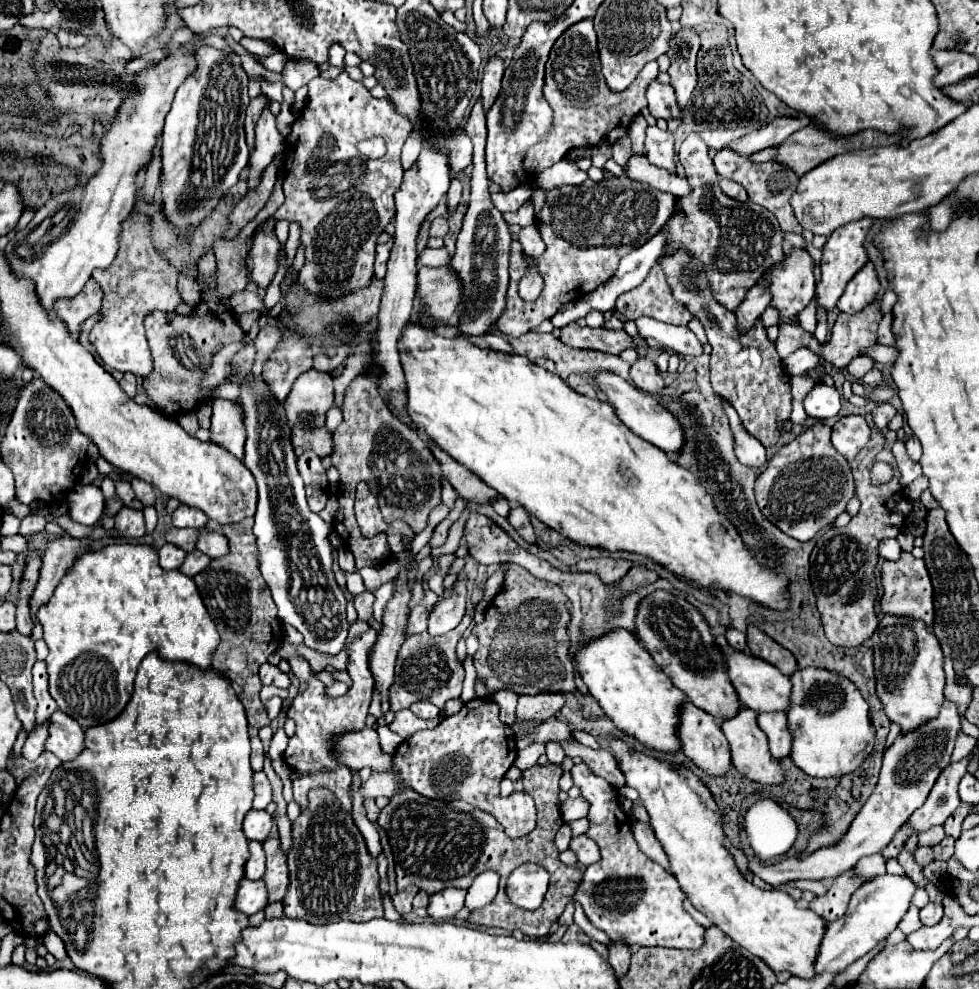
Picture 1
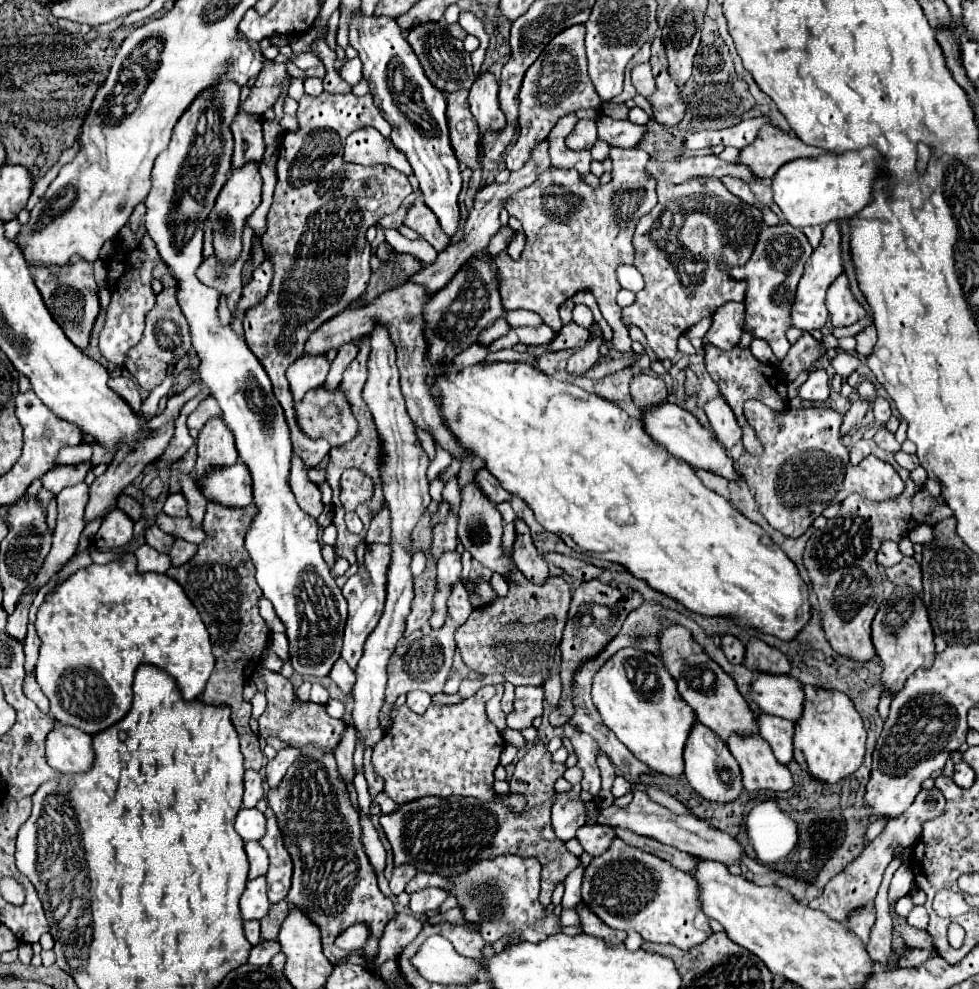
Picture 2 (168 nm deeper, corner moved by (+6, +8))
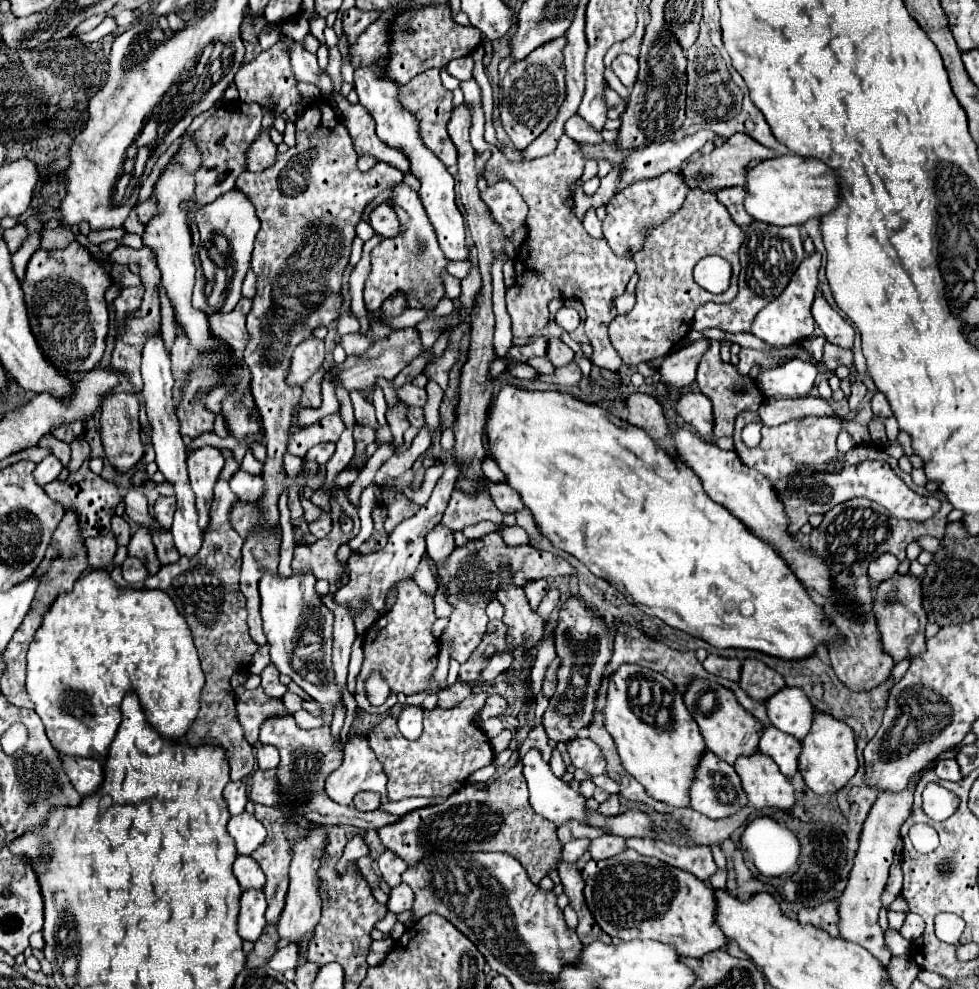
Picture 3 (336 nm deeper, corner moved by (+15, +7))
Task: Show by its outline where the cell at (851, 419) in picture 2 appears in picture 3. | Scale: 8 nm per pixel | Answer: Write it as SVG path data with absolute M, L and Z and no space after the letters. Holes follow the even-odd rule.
M853 380L851 382L851 396L849 396L849 408L851 410L857 410L857 406L863 402L863 398L865 398L865 394L867 394L867 388L861 384L861 382L857 382L857 380Z

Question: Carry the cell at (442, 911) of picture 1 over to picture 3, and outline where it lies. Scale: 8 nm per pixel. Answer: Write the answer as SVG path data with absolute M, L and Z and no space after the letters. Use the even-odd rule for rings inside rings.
M399 884L397 888L391 890L389 902L387 902L387 910L401 914L405 910L411 910L413 906L413 890L407 884Z

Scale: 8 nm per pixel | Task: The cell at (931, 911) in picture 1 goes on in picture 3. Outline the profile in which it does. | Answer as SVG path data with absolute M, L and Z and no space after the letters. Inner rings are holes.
M907 912L907 918L905 918L903 926L901 926L901 936L905 940L913 942L913 940L917 940L923 934L923 928L925 928L923 918L917 916L917 914L913 914L913 912Z

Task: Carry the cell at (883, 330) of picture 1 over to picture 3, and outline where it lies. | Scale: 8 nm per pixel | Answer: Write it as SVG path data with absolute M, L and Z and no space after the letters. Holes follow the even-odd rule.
M825 344L823 360L829 370L835 370L839 364L853 366L853 350L851 348L837 348L837 344Z

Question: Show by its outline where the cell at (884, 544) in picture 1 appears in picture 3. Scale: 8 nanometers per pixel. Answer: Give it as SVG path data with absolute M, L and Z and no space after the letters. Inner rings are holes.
M881 554L881 558L875 558L869 564L869 578L883 582L895 574L897 564L899 564L899 560L893 554Z

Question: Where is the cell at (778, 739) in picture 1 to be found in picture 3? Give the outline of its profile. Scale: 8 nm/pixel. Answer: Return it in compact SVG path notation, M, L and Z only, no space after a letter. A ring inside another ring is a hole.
M767 726L763 728L761 740L759 740L759 752L771 756L787 778L795 774L797 756L799 756L799 740L793 740L793 736L785 736L785 732L777 732L777 728Z

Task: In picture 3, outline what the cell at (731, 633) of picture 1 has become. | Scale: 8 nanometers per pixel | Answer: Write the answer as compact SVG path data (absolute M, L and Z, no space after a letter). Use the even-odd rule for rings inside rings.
M709 654L703 660L703 666L707 672L735 680L735 682L739 680L739 674L741 674L741 660L737 660L737 658L723 658L717 654Z

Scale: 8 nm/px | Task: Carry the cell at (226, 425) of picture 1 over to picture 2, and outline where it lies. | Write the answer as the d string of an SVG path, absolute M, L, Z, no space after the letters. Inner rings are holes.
M212 419L198 435L198 461L194 475L202 479L210 469L230 467L238 461L234 437L222 419Z

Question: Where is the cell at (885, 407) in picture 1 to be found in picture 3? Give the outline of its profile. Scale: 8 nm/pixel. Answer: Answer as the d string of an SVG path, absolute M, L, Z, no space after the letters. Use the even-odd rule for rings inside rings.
M875 392L875 396L871 398L871 408L873 408L873 414L875 414L877 418L887 418L887 416L891 416L889 402L887 402L887 398L885 398L881 392Z

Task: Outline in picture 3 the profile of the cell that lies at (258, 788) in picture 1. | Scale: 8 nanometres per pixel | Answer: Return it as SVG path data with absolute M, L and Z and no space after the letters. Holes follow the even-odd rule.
M229 782L223 794L225 794L225 800L229 804L231 816L235 816L241 810L245 810L245 804L247 804L249 796L247 796L247 786L243 782Z

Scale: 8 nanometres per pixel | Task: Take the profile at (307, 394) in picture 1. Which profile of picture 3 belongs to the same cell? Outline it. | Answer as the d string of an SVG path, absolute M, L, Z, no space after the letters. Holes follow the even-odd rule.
M315 336L303 340L303 344L299 344L293 352L291 366L287 372L287 384L303 386L305 380L309 380L309 376L313 376L321 368L323 356L325 356L323 340L319 340Z

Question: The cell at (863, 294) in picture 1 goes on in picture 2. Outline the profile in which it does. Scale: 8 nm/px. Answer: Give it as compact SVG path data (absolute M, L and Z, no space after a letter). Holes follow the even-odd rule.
M840 275L826 293L826 307L830 313L830 321L834 327L848 327L856 321L866 317L866 311L862 305L854 299L854 295L848 289L846 275Z

